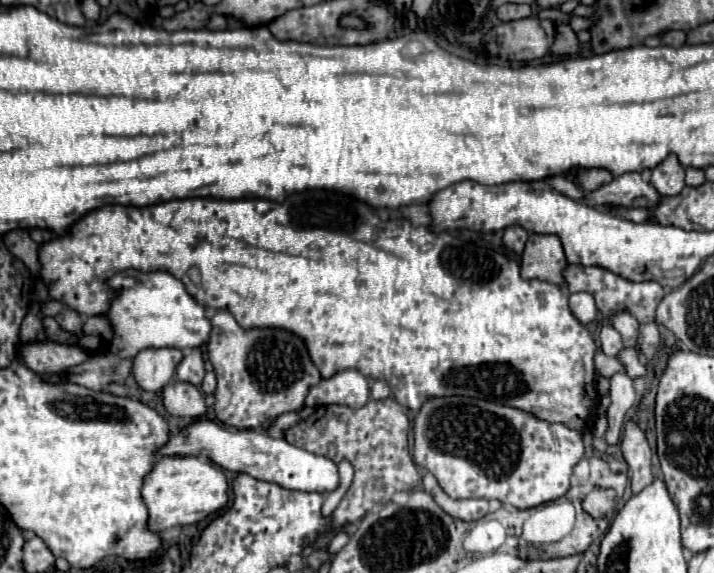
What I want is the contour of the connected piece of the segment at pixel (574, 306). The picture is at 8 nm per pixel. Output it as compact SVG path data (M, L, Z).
M587 292L571 294L571 296L569 296L569 306L571 306L571 312L573 312L583 324L595 320L595 316L597 316L595 300L593 300L593 296L587 294Z

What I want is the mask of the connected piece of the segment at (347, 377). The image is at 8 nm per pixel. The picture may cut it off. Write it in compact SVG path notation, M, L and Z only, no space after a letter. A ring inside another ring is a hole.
M343 370L329 380L321 380L311 388L305 398L305 406L316 407L321 404L345 404L351 408L361 408L369 400L369 386L361 372Z

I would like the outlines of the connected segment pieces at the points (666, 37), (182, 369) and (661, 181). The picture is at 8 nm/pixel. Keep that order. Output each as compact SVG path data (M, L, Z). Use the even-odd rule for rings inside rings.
M669 30L669 32L665 32L665 34L661 36L661 40L663 40L663 44L667 44L667 46L679 48L679 46L685 44L685 32L683 32L683 30Z
M199 348L189 350L183 360L179 362L177 370L175 370L175 380L177 382L189 382L193 386L201 386L201 380L205 376L205 368L203 368L203 354Z
M669 154L651 170L651 184L661 196L675 196L685 186L685 168L675 154Z

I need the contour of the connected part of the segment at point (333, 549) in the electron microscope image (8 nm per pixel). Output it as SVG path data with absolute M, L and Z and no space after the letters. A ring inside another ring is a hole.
M337 532L337 534L331 538L331 542L329 542L329 552L331 552L331 554L337 554L347 542L349 542L349 534L347 534L347 532Z

